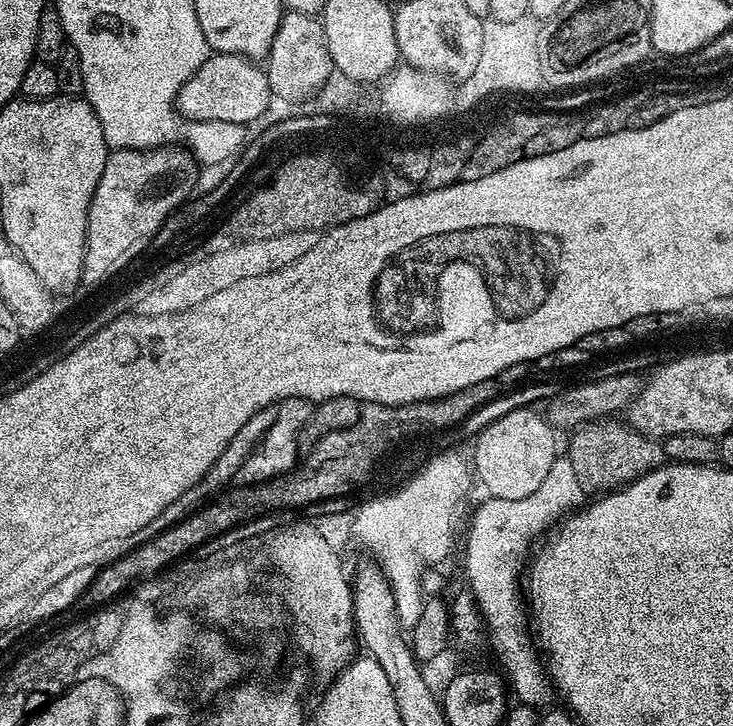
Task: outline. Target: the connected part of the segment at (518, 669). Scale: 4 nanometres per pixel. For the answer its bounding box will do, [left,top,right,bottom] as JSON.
[464,454,588,707]

